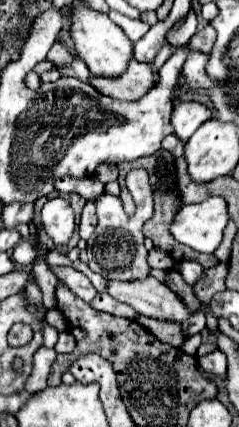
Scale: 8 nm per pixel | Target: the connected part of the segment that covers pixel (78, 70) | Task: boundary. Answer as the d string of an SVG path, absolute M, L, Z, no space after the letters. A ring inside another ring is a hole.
M73 60L67 70L59 70L59 72L61 72L61 76L63 74L69 74L69 76L75 76L75 78L79 78L83 82L89 82L91 80L91 72L89 72L89 68L81 60Z

